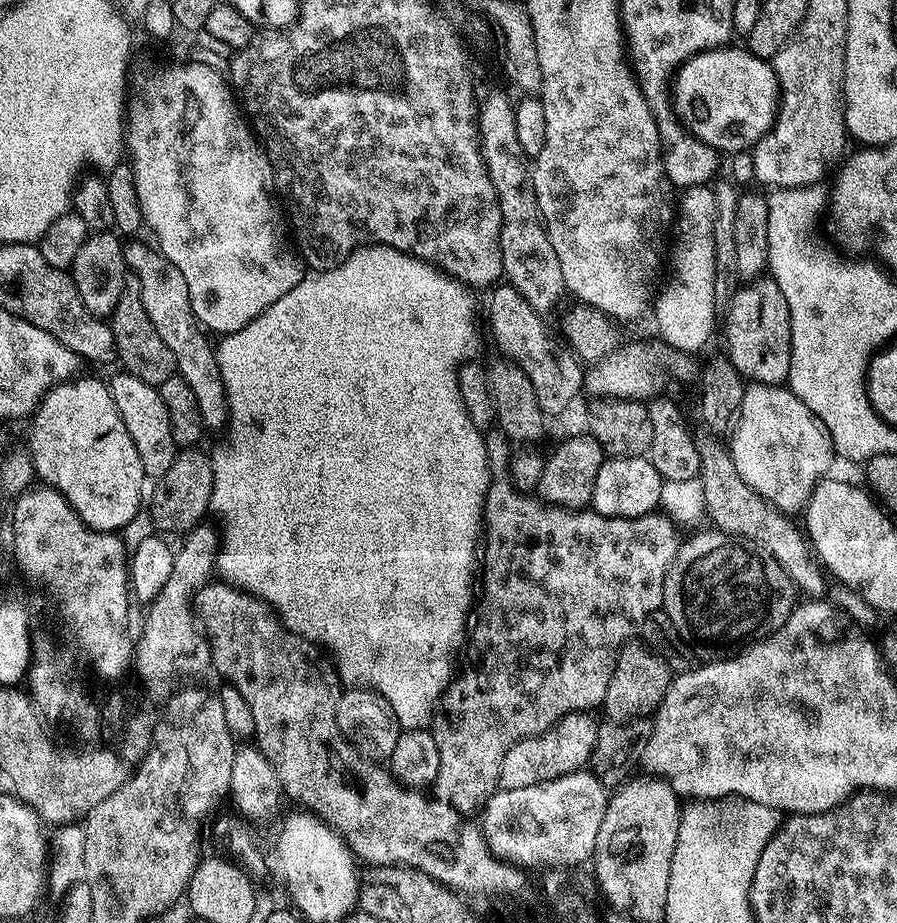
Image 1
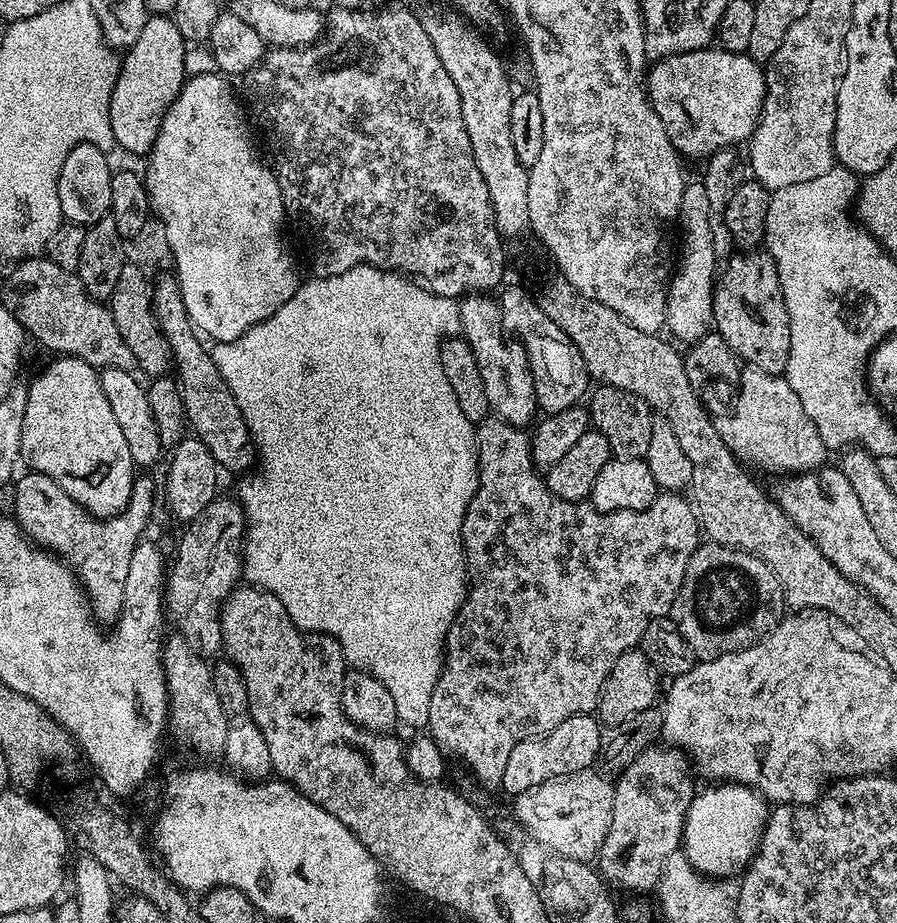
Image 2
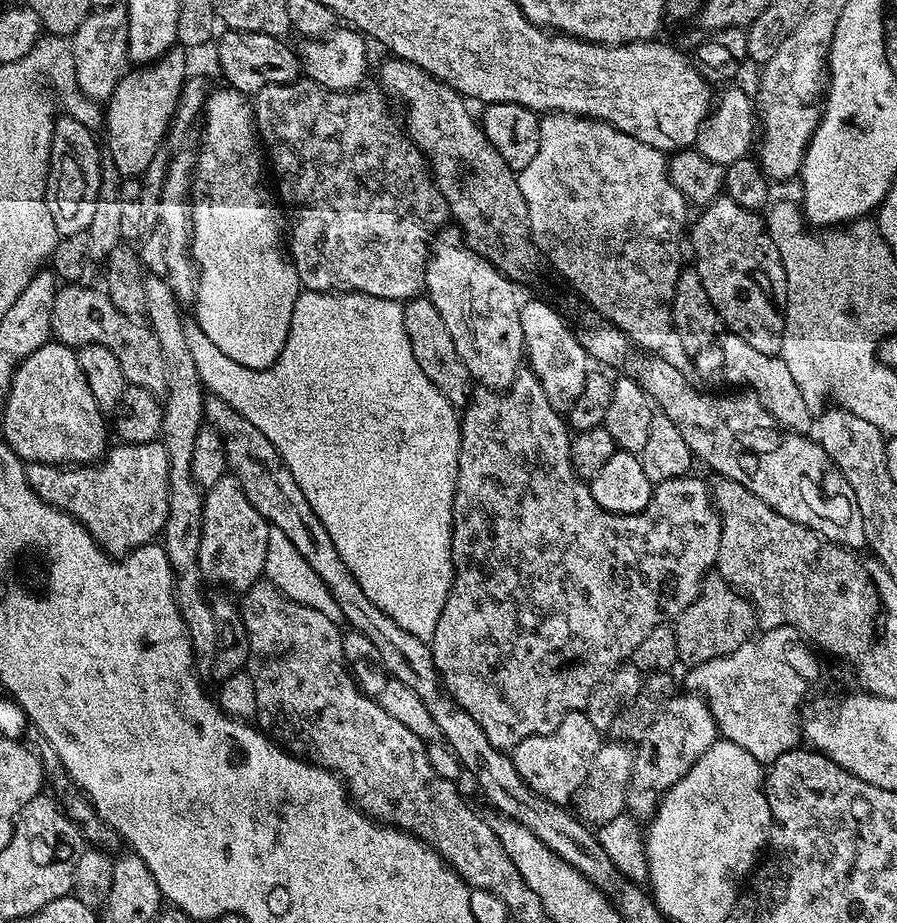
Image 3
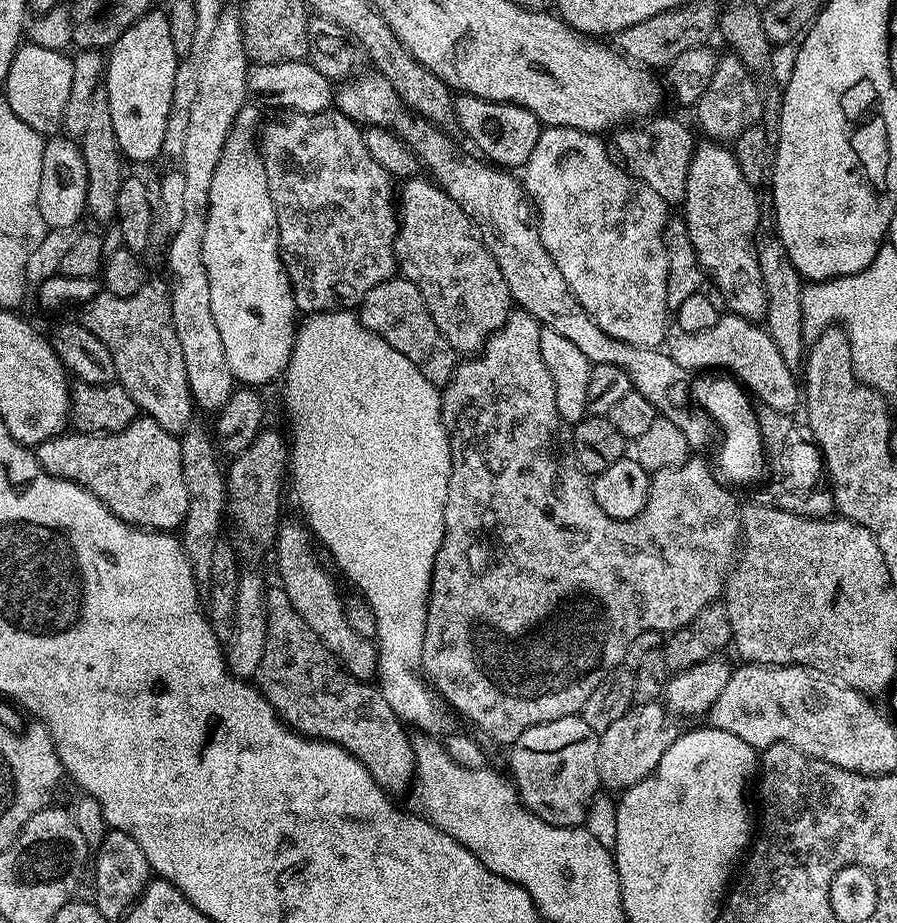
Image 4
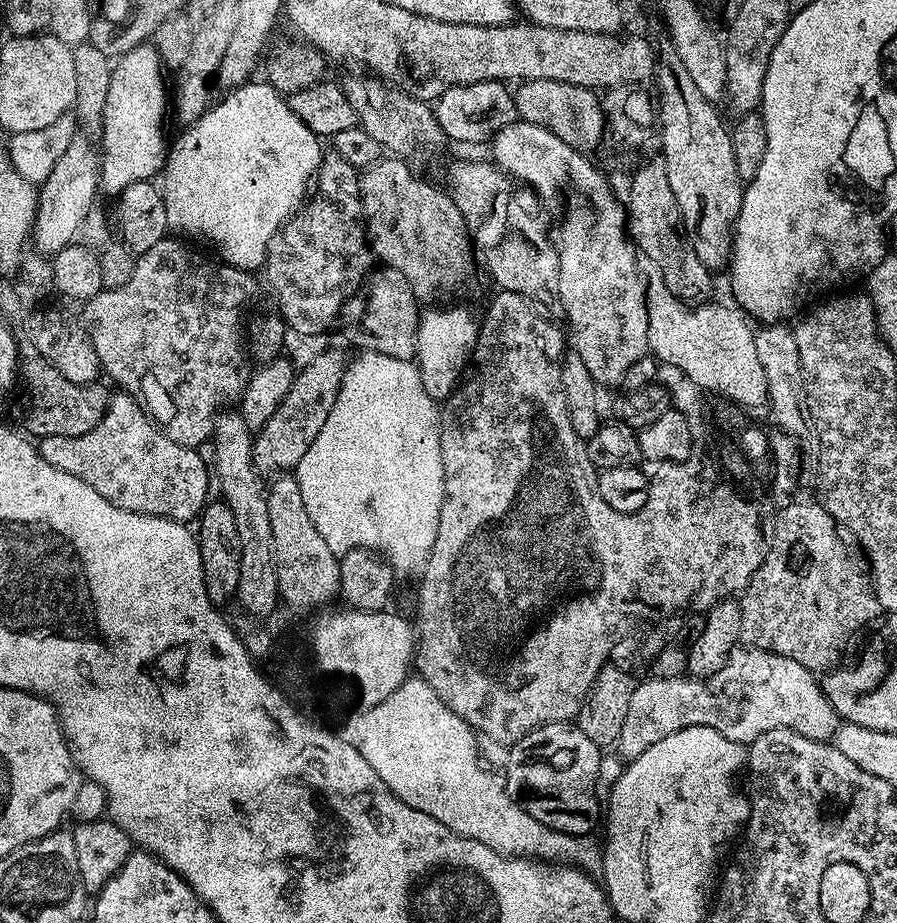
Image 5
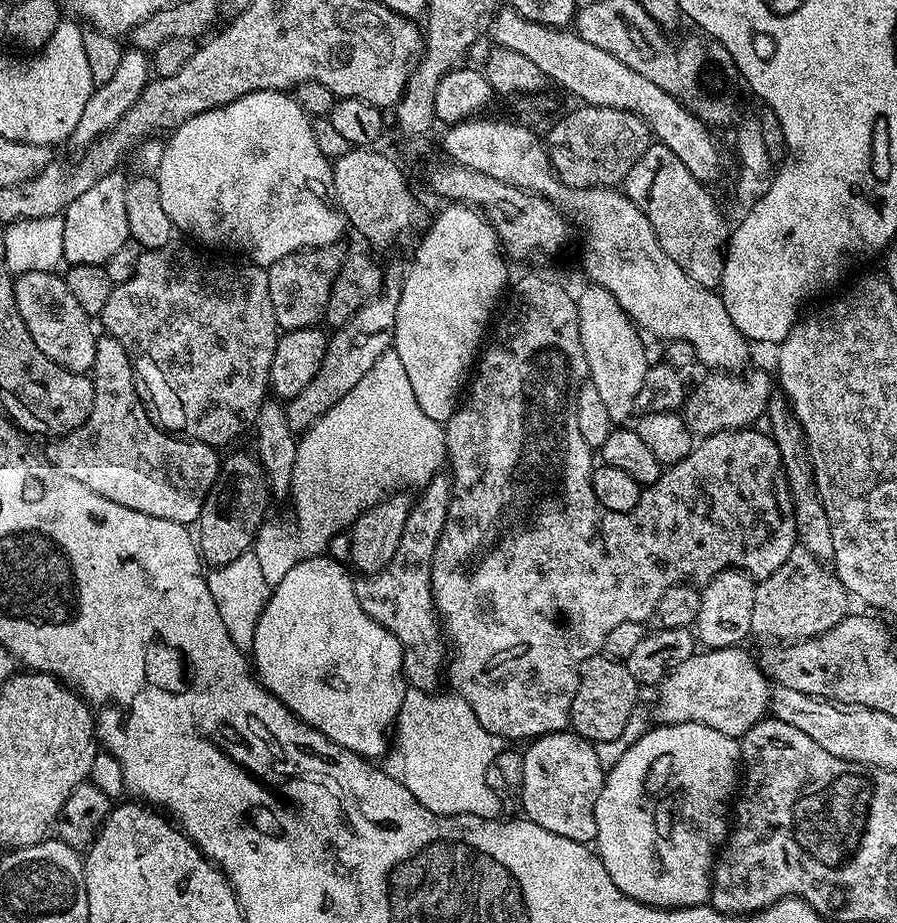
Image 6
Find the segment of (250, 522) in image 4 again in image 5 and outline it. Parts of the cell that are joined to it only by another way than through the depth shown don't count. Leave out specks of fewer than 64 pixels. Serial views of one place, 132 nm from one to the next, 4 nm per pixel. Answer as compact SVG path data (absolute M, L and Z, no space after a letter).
M320 352L308 360L308 365L297 371L294 382L290 386L290 394L282 398L282 406L274 410L274 415L266 426L255 433L252 441L252 457L256 467L261 470L294 470L298 462L310 450L310 442L318 438L318 430L326 423L326 417L338 398L338 390L342 386L346 356L340 352Z

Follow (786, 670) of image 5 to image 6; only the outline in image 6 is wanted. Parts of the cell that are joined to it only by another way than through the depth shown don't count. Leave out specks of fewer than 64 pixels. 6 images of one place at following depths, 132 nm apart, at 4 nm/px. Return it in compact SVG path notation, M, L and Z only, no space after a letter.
M737 646L735 648L714 648L711 650L697 651L690 658L686 658L686 662L682 662L682 666L678 666L671 674L664 680L661 680L658 685L660 693L656 696L656 712L654 708L654 716L660 724L701 724L702 726L710 726L714 730L718 730L727 736L741 737L746 734L746 730L750 730L759 720L765 719L766 713L770 708L770 680L763 668L760 667L757 657L752 656L748 652L743 652L743 647Z

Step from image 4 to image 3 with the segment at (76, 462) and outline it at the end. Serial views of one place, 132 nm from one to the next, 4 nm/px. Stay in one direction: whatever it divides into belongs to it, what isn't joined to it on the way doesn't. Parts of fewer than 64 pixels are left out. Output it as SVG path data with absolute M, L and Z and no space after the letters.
M123 442L109 447L102 462L91 466L61 466L58 464L25 463L26 482L42 498L42 502L53 504L55 508L72 516L84 527L93 540L112 558L123 558L135 548L153 543L163 533L168 513L168 471L170 458L163 443L126 444Z

